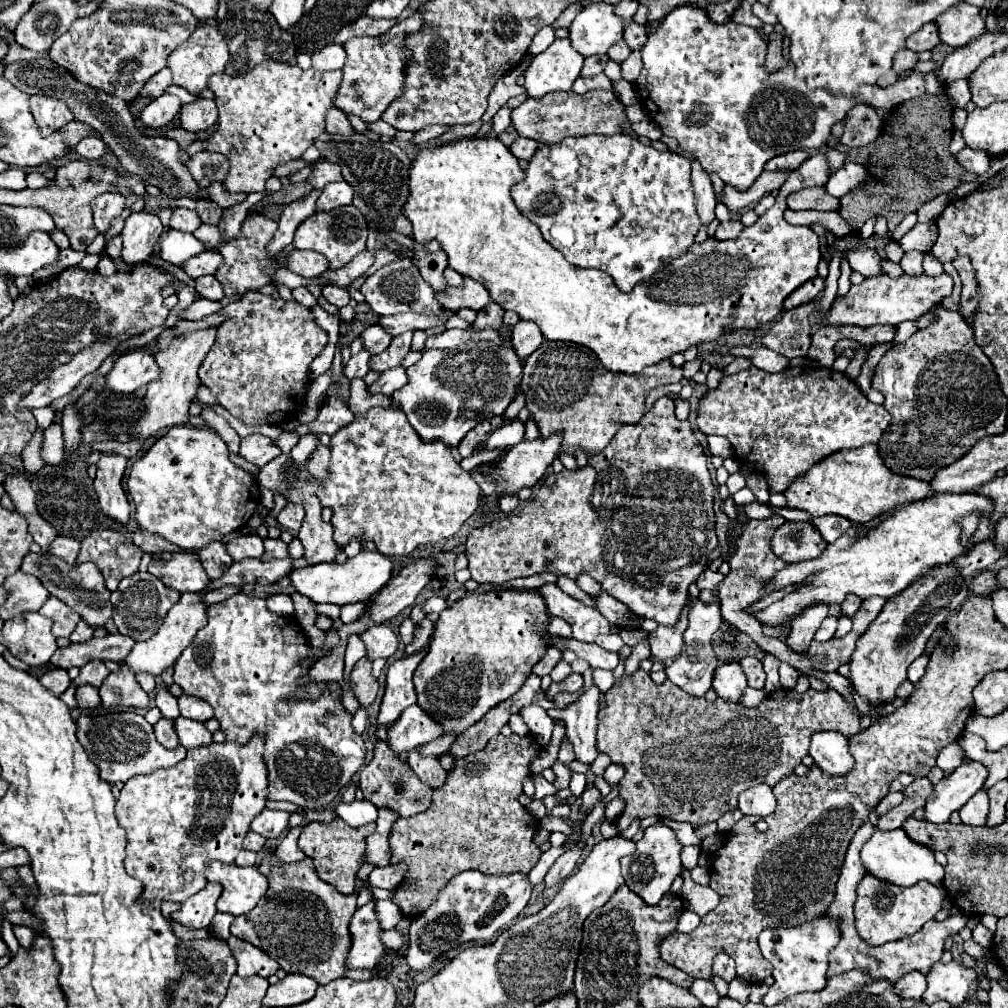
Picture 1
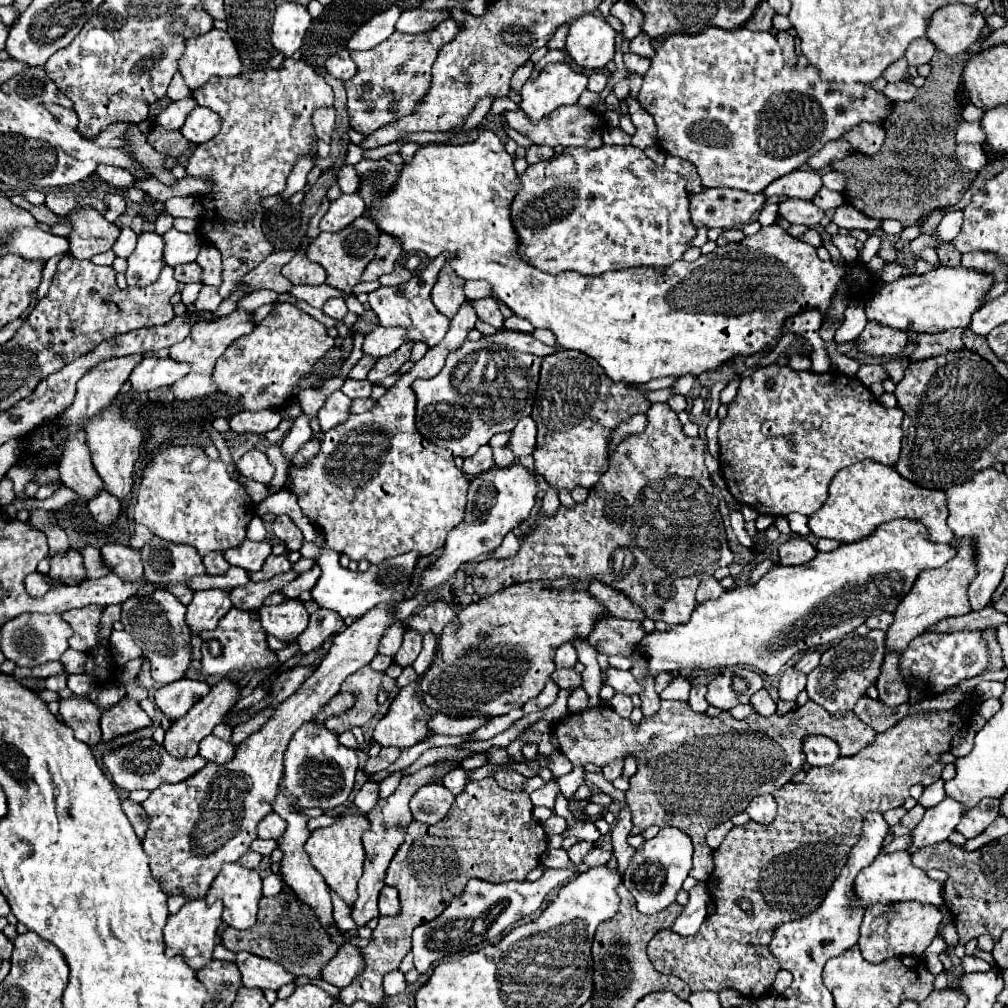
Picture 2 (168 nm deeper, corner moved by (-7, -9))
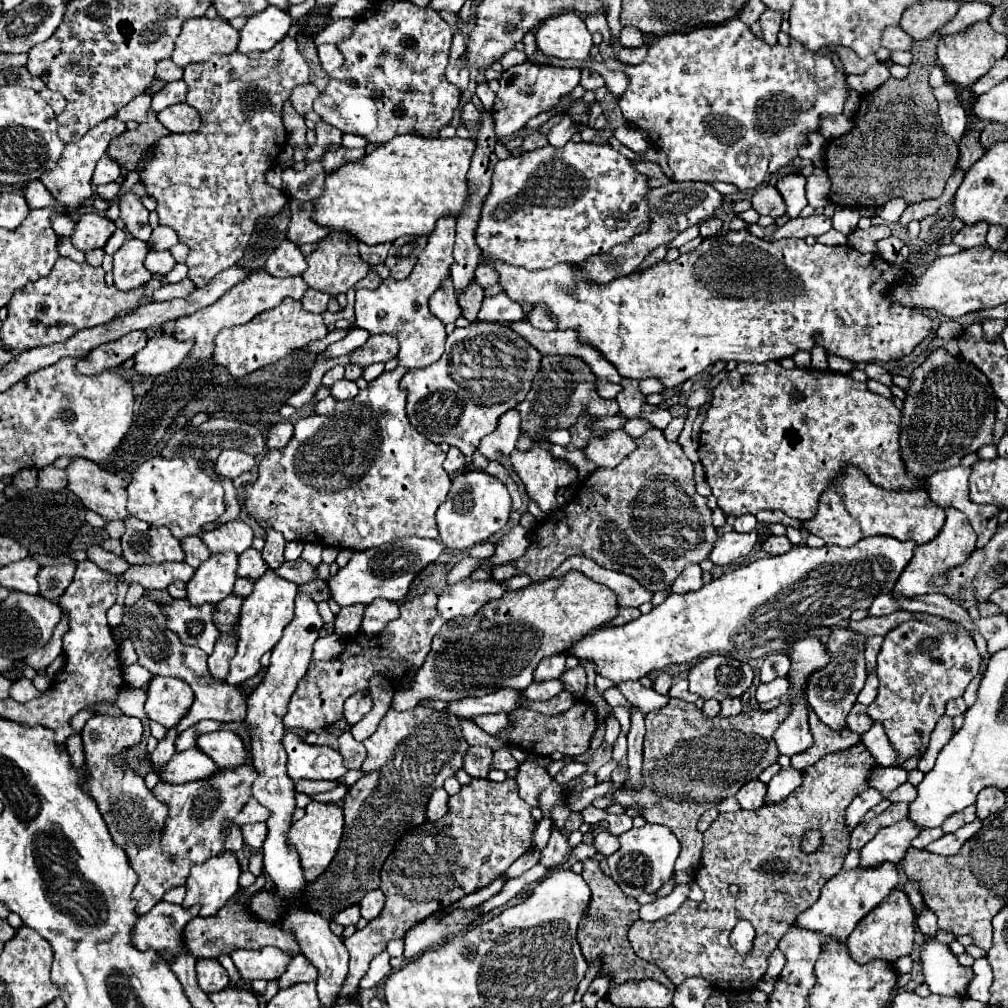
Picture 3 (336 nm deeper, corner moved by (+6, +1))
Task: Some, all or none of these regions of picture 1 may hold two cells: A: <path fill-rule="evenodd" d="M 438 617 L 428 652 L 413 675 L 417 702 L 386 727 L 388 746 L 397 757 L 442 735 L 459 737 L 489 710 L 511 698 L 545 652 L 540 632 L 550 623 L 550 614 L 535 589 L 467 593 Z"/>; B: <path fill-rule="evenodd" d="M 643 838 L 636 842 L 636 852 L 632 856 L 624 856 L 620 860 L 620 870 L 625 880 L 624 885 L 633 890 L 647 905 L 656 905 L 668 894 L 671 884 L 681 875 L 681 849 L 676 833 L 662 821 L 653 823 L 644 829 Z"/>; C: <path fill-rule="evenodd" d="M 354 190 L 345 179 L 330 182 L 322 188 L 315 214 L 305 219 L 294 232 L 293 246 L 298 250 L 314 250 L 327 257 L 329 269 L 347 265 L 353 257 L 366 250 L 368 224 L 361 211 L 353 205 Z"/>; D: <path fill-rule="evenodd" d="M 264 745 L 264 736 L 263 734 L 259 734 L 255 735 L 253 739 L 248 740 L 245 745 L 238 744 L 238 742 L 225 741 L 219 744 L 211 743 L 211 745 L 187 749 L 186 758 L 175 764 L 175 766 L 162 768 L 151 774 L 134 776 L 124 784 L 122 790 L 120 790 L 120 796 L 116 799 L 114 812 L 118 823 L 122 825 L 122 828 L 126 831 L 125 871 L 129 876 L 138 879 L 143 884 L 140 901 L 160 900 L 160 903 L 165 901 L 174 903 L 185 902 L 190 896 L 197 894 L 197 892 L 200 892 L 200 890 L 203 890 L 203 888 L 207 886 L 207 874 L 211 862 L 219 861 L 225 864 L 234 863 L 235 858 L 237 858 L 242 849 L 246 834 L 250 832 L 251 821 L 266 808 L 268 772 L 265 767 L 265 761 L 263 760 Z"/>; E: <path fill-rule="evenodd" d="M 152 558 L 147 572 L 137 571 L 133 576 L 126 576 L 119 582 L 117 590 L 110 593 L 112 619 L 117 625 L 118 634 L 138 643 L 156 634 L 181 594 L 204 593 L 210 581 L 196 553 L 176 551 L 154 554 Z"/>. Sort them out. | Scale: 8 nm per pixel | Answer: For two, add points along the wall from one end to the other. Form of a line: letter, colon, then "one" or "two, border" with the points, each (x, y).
A: two, border (416, 704), (441, 726), (442, 734)
B: one
C: two, border (352, 203), (338, 205), (332, 209), (316, 211)
D: one
E: two, border (148, 572), (165, 584), (181, 593)

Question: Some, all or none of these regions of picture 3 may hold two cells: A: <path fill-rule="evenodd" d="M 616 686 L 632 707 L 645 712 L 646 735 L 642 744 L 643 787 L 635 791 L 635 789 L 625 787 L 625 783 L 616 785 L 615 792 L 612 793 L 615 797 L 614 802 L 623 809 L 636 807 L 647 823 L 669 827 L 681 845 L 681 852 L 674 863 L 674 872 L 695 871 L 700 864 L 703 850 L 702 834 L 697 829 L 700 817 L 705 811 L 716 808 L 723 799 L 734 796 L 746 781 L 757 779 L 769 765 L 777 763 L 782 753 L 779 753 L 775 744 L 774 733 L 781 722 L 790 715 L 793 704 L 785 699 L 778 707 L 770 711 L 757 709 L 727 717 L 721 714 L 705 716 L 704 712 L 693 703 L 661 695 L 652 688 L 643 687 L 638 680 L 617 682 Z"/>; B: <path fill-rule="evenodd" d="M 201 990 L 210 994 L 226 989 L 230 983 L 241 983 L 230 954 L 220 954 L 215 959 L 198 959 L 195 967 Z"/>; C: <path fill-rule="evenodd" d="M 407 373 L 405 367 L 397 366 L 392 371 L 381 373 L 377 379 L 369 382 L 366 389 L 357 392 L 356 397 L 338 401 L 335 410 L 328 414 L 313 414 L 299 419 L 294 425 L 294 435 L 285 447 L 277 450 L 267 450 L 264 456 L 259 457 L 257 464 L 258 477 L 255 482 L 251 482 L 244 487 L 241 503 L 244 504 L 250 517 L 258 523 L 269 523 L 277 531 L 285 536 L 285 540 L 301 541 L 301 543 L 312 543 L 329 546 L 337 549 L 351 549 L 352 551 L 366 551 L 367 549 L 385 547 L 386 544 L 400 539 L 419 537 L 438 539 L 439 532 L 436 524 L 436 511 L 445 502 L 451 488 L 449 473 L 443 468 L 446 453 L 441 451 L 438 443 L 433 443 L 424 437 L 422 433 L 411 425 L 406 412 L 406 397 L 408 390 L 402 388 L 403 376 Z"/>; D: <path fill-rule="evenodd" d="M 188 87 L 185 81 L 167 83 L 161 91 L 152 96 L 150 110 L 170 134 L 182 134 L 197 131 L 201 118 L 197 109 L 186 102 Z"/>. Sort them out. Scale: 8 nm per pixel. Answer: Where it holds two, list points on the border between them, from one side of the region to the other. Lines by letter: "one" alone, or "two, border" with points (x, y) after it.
A: two, border (669, 696), (665, 704), (657, 709), (650, 710), (646, 714)
B: two, border (216, 958), (226, 970), (231, 982)
C: one
D: two, border (185, 102), (176, 102), (155, 113)

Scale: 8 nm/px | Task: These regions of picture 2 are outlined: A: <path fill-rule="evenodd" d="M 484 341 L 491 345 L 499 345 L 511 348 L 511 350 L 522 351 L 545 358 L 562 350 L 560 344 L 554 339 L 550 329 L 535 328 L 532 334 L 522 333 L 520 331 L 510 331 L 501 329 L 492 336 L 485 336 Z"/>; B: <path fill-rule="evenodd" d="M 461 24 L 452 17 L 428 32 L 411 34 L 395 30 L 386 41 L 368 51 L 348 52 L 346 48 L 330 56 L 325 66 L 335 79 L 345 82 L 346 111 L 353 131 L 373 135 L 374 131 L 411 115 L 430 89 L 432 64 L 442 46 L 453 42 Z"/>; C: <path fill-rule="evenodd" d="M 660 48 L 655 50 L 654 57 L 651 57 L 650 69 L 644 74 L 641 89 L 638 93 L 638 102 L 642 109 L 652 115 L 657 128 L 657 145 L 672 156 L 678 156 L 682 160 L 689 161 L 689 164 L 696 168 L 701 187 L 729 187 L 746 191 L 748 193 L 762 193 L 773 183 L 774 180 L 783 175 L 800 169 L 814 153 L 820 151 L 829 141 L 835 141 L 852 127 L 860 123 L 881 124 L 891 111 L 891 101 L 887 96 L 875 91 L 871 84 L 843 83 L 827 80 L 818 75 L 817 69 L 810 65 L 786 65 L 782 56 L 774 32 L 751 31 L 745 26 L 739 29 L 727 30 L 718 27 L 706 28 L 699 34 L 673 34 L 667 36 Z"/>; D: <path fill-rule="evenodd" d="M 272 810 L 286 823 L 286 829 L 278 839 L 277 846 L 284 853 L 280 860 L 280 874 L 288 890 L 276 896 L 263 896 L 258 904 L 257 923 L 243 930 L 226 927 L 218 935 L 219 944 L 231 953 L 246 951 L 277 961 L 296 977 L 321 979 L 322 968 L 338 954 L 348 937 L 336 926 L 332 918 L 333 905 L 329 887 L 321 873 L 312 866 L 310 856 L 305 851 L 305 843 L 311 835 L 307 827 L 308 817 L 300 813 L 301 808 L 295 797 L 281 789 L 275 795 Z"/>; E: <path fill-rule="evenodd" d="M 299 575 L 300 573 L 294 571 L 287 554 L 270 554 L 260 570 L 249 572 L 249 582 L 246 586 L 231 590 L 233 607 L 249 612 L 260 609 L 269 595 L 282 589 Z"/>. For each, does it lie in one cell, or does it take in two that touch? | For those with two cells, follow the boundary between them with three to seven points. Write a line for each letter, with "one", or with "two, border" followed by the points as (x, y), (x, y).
A: two, border (530, 334), (547, 345), (556, 345)
B: two, border (350, 52), (349, 55), (356, 66), (356, 71), (351, 78), (344, 81)
C: one
D: two, border (287, 890), (313, 912), (339, 949)
E: two, border (293, 568), (259, 582), (249, 581)

